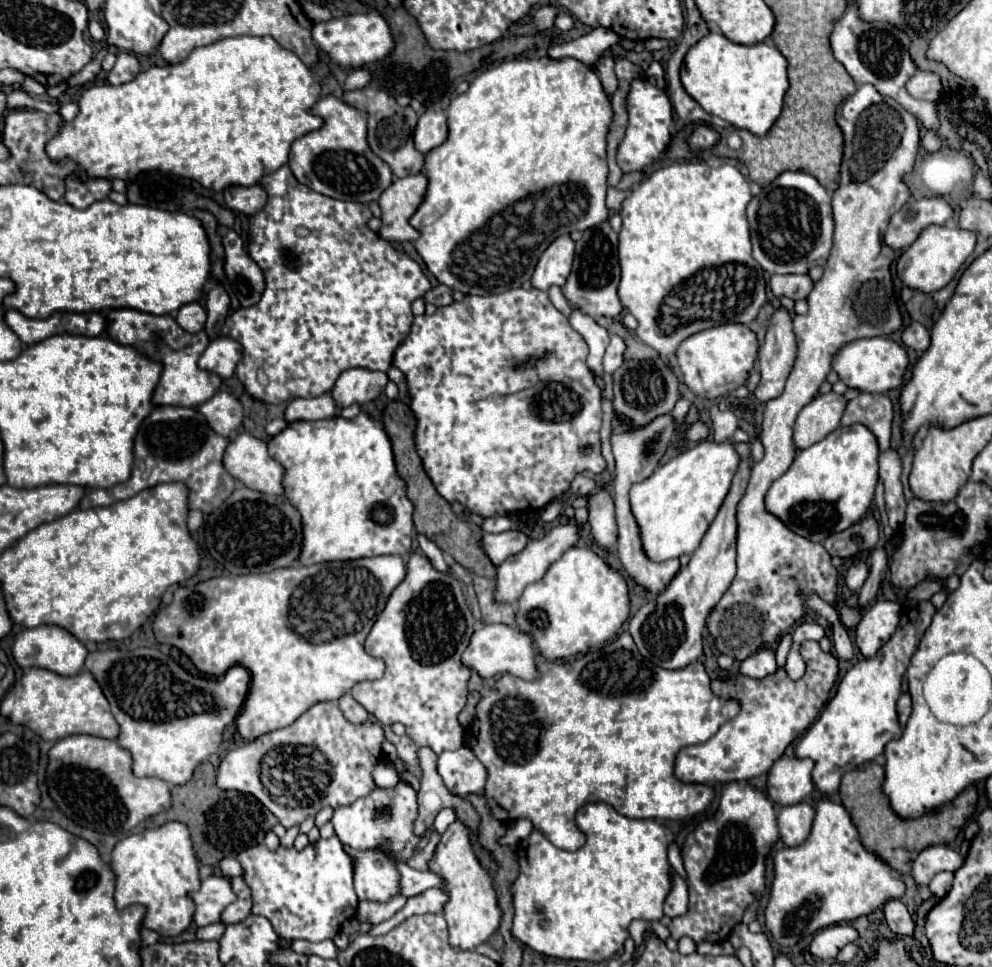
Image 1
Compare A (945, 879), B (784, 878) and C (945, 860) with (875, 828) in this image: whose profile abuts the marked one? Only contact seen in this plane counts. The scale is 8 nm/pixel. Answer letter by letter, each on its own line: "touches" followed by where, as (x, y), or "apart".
A: apart
B: touches (863, 843)
C: touches (936, 844)

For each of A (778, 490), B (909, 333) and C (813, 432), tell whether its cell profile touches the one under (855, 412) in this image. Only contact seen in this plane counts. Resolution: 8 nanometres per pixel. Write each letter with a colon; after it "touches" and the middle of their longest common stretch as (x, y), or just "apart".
A: touches (869, 430)
B: apart
C: touches (842, 412)

